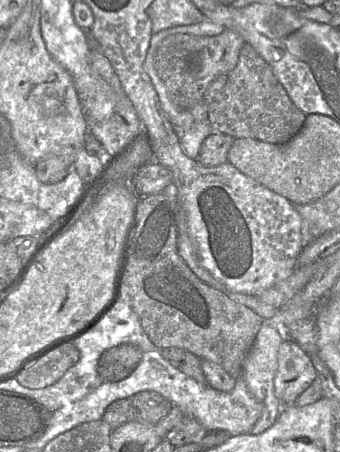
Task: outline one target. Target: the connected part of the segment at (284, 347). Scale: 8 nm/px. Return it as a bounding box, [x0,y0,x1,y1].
[274,339,317,407]

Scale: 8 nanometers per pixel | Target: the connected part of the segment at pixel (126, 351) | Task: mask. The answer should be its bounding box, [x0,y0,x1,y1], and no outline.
[97,343,142,382]

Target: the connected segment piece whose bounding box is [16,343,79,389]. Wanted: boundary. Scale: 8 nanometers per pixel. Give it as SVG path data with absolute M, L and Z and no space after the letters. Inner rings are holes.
M66 343L28 366L16 379L26 388L42 389L57 382L78 359L75 344Z

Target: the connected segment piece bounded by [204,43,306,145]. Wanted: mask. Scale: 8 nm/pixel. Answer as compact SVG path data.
M245 43L234 69L216 78L204 98L212 132L237 138L254 138L282 145L290 141L302 128L306 114L292 102L268 63Z

